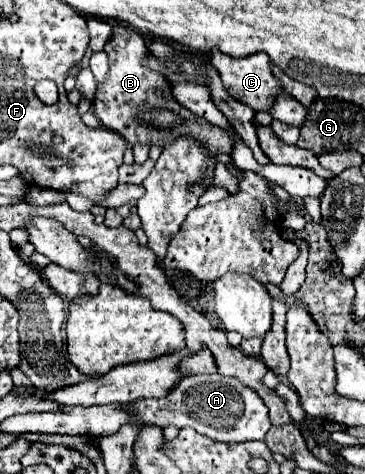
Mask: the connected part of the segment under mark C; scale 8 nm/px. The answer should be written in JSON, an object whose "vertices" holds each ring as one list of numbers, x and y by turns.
{"vertices":[[213,48,211,50,211,64,219,72,219,76,223,80,223,86,229,92,229,96,239,100,241,104,251,106,255,112,267,110,273,104,273,96,277,96,281,92,281,84,273,76,271,68,269,68,271,60,269,60,269,56,265,56,265,52,257,52,253,56,233,60,231,56,225,56,223,52,217,52,217,48]]}

